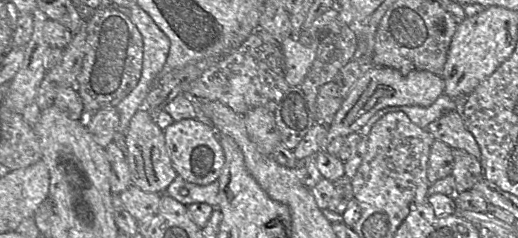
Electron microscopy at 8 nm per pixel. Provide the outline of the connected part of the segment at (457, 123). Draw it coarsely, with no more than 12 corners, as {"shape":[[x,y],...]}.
{"shape":[[457,111],[425,129],[453,150],[479,159],[479,146]]}

